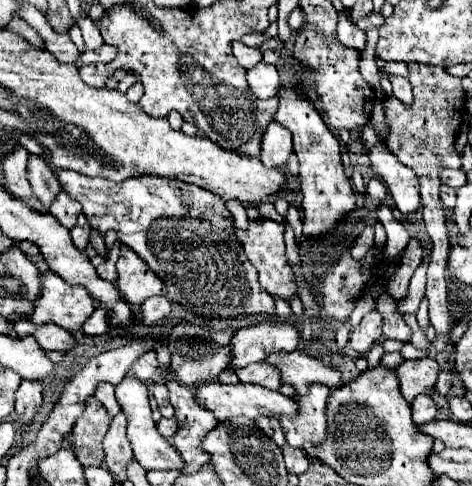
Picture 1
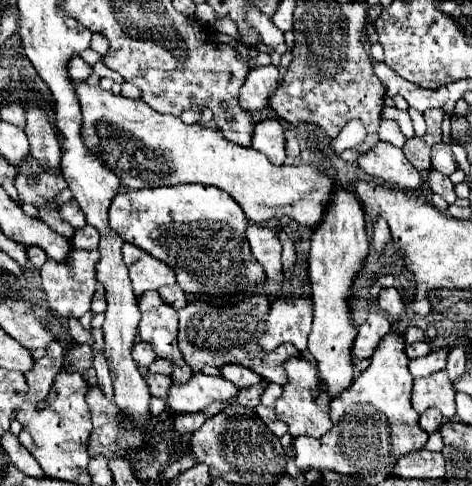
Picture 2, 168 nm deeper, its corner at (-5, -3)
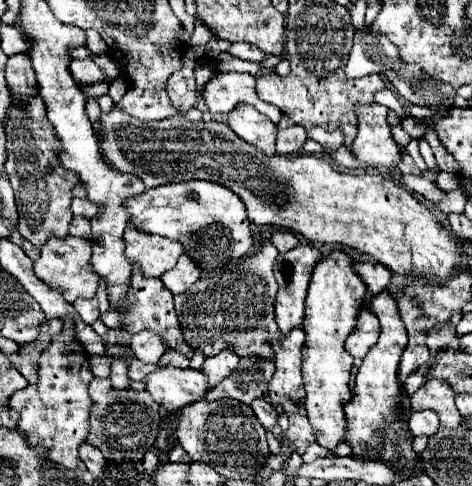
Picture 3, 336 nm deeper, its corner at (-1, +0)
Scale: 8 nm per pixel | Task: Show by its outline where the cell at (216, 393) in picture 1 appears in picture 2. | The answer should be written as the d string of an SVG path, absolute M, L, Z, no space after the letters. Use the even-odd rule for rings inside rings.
M193 373L183 385L173 383L169 389L169 407L173 413L197 413L213 403L237 405L239 387L223 377Z

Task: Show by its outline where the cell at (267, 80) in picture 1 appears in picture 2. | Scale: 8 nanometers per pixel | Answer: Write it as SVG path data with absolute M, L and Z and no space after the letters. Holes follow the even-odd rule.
M275 65L251 69L245 85L239 91L241 107L247 111L265 109L271 91L277 89L277 83L279 83L279 69Z

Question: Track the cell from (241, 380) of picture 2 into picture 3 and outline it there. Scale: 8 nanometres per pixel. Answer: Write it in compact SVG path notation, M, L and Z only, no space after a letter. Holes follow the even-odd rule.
M223 350L213 358L205 358L201 370L209 380L209 388L217 386L223 378L227 378L237 368L237 364L239 364L239 358L229 350Z

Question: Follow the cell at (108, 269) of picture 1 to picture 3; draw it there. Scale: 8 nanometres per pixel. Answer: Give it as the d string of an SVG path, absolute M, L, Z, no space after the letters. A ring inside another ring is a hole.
M91 298L91 300L75 300L73 306L77 308L81 320L85 320L85 324L93 324L97 318L99 318L99 302L97 298Z

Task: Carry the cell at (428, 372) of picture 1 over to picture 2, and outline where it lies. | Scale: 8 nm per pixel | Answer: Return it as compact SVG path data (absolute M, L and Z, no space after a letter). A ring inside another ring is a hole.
M437 371L427 377L419 377L413 383L411 403L417 413L423 413L429 407L439 409L445 417L455 415L455 389L447 377L447 371Z

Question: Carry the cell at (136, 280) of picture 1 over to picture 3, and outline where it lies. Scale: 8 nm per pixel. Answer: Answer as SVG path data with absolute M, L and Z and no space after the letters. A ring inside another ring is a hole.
M133 226L125 230L125 244L127 260L137 262L141 266L141 272L149 278L165 274L169 268L177 264L177 258L185 252L181 242L165 240L161 236L141 232Z

